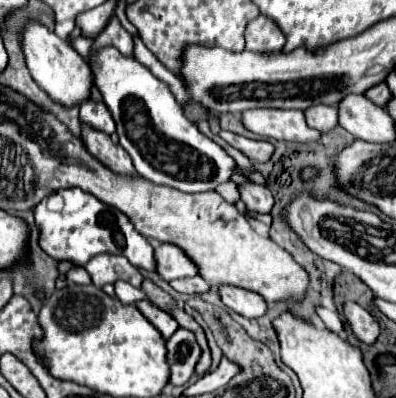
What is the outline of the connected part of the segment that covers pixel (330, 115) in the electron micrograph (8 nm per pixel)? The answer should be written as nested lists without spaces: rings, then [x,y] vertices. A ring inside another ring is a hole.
[[[315,105],[313,109],[307,109],[305,111],[305,117],[307,117],[307,125],[317,129],[317,131],[333,131],[339,121],[339,109],[337,107],[327,107],[327,105]]]

